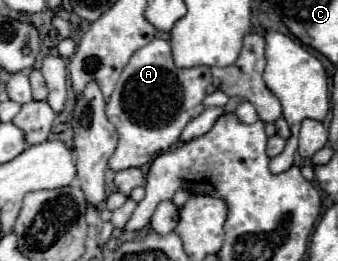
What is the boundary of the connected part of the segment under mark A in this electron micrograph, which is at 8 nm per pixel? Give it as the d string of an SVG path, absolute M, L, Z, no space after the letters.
M154 38L148 46L140 48L130 62L126 64L126 68L120 74L120 80L108 100L108 108L106 108L106 116L108 120L116 126L118 130L118 148L112 154L112 158L108 160L108 166L112 170L126 170L126 168L140 168L146 166L154 156L158 156L160 152L168 150L172 144L178 142L180 132L184 130L184 126L196 118L198 114L204 112L202 100L206 96L206 88L210 84L210 68L194 68L194 70L180 70L174 60L172 60L172 52L170 52L170 44L166 40Z

